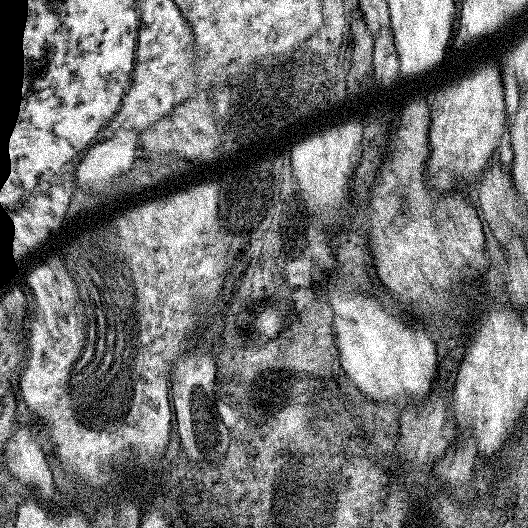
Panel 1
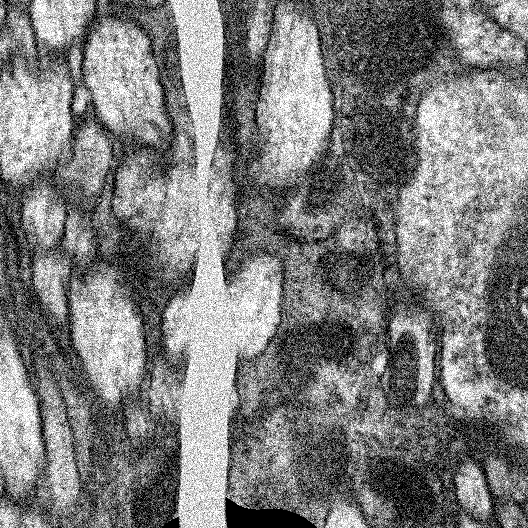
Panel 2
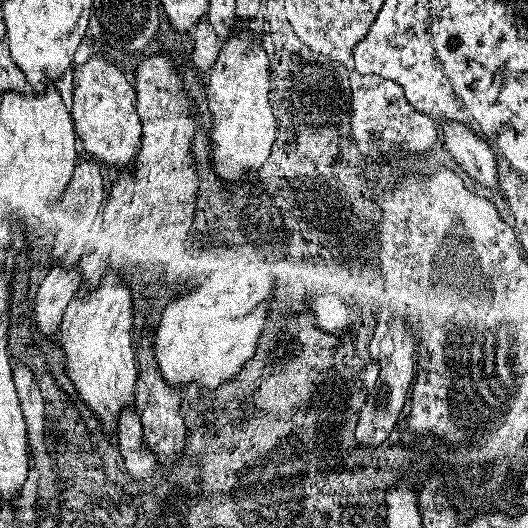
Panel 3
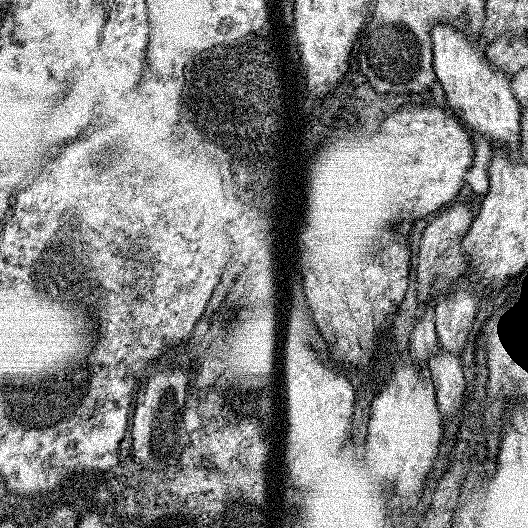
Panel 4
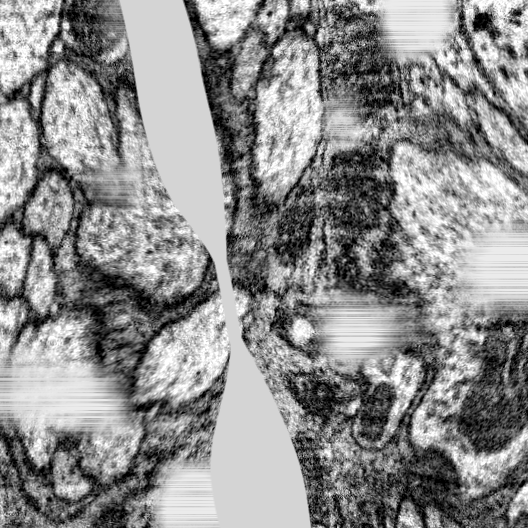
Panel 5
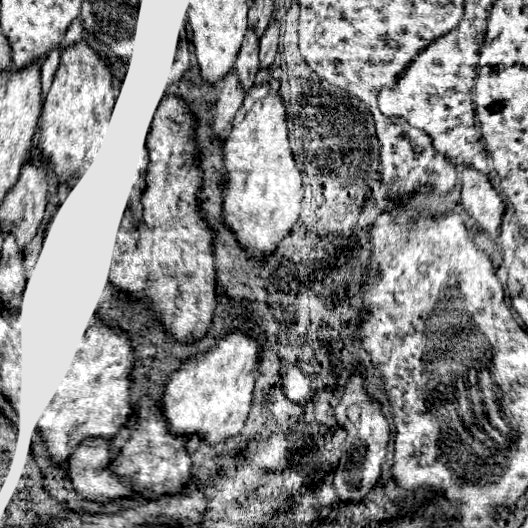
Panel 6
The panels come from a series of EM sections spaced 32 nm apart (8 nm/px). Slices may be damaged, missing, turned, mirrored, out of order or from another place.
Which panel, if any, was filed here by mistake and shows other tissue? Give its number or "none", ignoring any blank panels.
none

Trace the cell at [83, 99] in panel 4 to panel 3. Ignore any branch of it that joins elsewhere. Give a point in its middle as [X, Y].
[472, 153]

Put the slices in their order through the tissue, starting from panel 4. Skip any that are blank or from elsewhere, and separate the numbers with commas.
4, 2, 1, 5, 6, 3

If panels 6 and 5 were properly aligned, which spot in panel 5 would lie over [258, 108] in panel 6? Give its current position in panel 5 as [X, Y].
[291, 52]

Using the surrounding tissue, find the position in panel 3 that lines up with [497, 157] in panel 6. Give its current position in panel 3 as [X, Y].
[469, 99]

